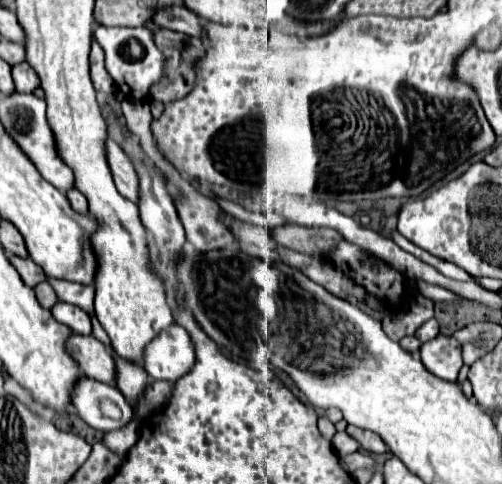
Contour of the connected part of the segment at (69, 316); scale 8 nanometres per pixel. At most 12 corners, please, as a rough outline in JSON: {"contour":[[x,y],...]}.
{"contour":[[60,301],[52,313],[78,335],[92,333],[90,315]]}

